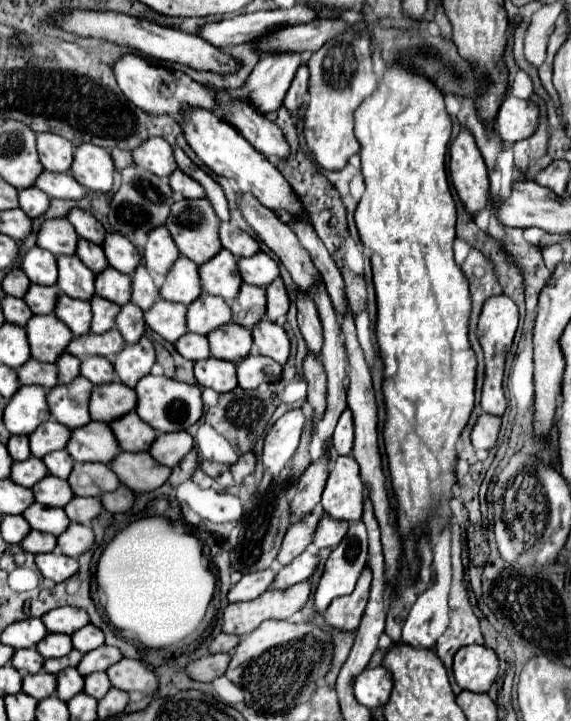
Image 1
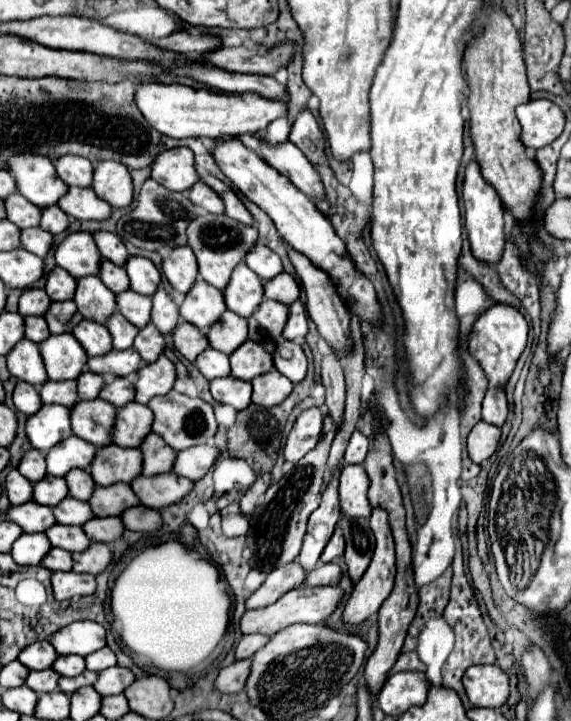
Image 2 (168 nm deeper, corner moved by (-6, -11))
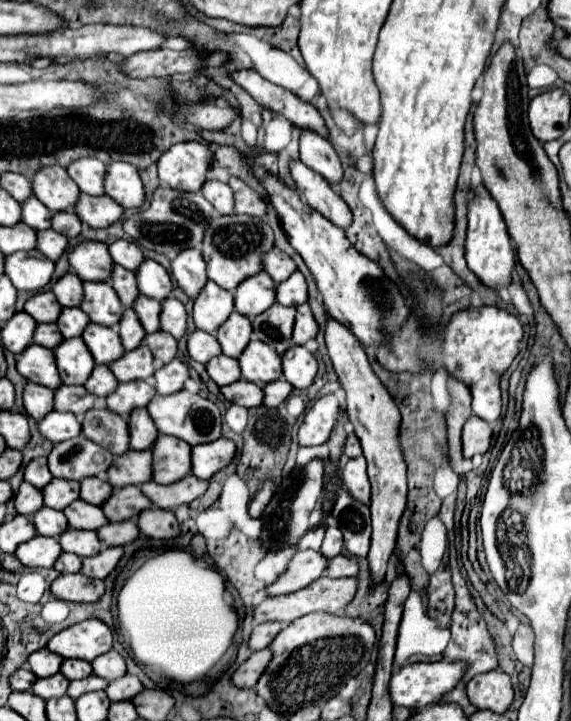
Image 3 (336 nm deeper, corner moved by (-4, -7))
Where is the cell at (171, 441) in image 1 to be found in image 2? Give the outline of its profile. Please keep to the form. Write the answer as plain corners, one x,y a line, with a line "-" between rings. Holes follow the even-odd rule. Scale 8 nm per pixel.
197,445
191,449
183,449
177,453
173,473
183,475
191,481
199,481
213,467
219,455
221,455
221,449
217,449
215,445

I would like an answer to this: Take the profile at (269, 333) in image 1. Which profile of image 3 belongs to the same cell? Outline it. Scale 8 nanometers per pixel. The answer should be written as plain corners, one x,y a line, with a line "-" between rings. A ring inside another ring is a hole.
301,345
289,347
289,351
281,355
281,361
283,361
283,377
295,389
305,389
311,385
317,373
317,361
305,347

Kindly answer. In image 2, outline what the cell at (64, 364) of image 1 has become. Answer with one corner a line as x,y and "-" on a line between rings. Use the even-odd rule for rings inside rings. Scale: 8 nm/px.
85,371
77,379
77,385
79,385
79,399
97,399
99,397
99,391
105,385
105,379
103,379
103,375

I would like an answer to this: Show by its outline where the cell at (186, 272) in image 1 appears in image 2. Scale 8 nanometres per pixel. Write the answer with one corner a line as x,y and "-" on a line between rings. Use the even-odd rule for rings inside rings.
197,279
195,287
185,295
183,305
179,307
181,317
187,323
205,331
219,321
225,309
227,305
223,299
223,291
219,291
217,287
211,287
203,279

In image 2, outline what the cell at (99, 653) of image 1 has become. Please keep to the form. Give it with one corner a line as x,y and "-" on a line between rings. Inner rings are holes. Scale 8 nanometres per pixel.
109,667
107,671
101,671
97,677
97,683
93,685
97,693
105,695
119,695
123,693
131,683
135,681
135,675
129,669
123,667

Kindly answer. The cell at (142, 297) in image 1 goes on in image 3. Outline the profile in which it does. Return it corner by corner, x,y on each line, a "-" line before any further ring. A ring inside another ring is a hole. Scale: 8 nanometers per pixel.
167,297
165,301
161,301
161,317
159,319
161,319
161,329
171,333
175,339
185,335
187,313
179,299

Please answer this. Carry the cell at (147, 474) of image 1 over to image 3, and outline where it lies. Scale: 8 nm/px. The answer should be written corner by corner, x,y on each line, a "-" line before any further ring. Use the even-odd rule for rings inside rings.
187,475
181,481
171,485
159,485
159,483
147,481
141,485
141,491
145,493
145,497
151,499
155,507
173,509
201,497
207,491
207,481
201,481
195,475

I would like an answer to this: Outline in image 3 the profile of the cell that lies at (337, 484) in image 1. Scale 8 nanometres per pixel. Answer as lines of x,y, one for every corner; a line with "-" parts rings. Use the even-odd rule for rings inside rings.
365,457
349,459
347,465
341,469
341,481
343,481
343,487
349,491
349,495
353,495
353,499
369,505
371,485
367,479

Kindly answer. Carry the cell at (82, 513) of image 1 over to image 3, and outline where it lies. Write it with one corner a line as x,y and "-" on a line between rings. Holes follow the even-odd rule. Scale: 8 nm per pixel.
133,519
121,521
121,523
107,523
105,527
97,529
97,537
103,543
103,547
115,547
115,545
127,545
133,539
137,539
139,529

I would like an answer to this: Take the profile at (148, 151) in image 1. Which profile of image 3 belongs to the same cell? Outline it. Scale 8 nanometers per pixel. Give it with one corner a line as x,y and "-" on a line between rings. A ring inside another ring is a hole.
177,143
157,161
159,181
177,191
199,191
211,157
205,143

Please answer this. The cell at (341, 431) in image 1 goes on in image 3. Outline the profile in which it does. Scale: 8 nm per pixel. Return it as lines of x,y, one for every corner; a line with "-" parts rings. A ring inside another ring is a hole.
349,433
349,435
347,435
347,443
345,443
343,453
345,453
347,457
359,457
359,455
363,455
363,451
361,451
361,441
357,439
355,433

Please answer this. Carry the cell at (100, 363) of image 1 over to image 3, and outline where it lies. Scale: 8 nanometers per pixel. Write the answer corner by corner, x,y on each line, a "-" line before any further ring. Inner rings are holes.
139,379
139,381
119,383
117,389
113,393
109,393
105,399
107,399
107,407
113,413
117,413
121,417
129,417
133,407
145,407
153,397
155,397
153,385

